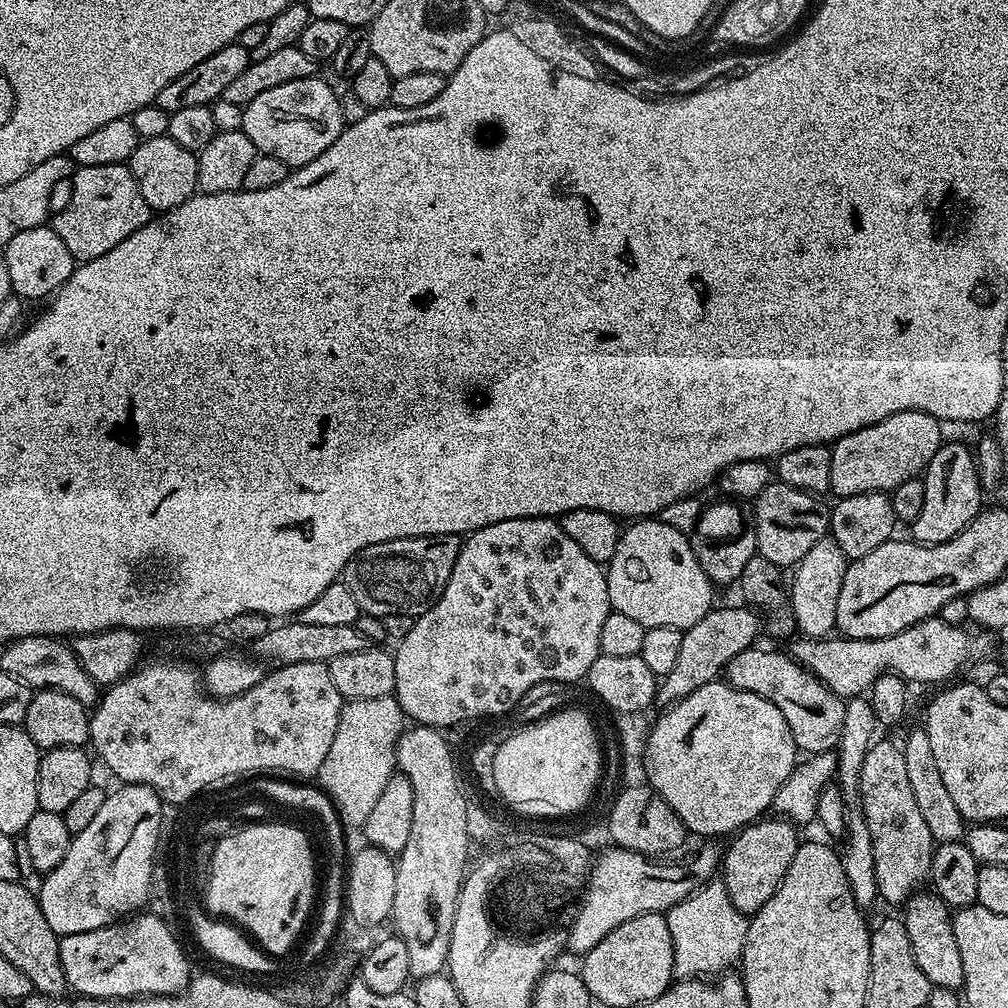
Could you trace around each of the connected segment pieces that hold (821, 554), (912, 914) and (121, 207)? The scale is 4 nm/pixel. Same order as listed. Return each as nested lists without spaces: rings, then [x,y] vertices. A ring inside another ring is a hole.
[[[826,535],[808,551],[795,565],[792,576],[792,592],[790,588],[790,615],[795,627],[800,628],[805,637],[824,638],[828,631],[836,628],[836,611],[838,610],[838,593],[842,591],[842,578],[846,574],[850,561],[845,556],[842,546]]]
[[[932,890],[917,891],[902,908],[902,919],[906,926],[906,934],[910,934],[910,947],[914,950],[914,958],[933,988],[960,990],[964,986],[962,950],[958,950],[958,938],[954,938],[952,918],[953,913],[948,904],[942,902],[942,898]]]
[[[128,164],[77,167],[73,171],[70,187],[72,193],[68,196],[68,205],[51,217],[50,227],[58,234],[58,238],[62,238],[62,242],[66,242],[66,250],[70,250],[70,254],[78,262],[102,258],[102,254],[114,250],[118,242],[126,242],[130,234],[142,230],[142,226],[146,226],[154,215],[146,198],[142,198],[142,190],[138,190],[138,182]]]

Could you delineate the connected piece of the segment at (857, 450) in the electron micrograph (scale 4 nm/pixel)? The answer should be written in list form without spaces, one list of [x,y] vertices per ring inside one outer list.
[[[899,412],[874,426],[854,430],[831,445],[830,492],[833,497],[867,492],[887,492],[902,482],[917,479],[927,468],[930,458],[938,454],[942,443],[941,421],[925,412]]]

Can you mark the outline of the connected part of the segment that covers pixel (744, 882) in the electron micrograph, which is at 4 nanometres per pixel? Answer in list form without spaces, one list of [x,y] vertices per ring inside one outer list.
[[[761,818],[735,833],[731,837],[732,845],[728,853],[722,856],[722,879],[726,894],[730,894],[730,902],[734,902],[734,906],[738,906],[738,910],[745,914],[762,910],[762,906],[770,902],[786,870],[790,870],[790,862],[794,862],[798,847],[797,825],[783,818],[768,819]]]

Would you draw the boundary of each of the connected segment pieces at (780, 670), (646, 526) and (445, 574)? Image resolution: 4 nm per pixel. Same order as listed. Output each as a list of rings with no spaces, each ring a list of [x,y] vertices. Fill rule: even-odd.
[[[753,646],[742,650],[726,669],[727,683],[738,690],[758,694],[766,702],[774,702],[782,710],[782,718],[794,734],[797,749],[804,754],[831,752],[840,743],[844,700],[830,690],[813,672],[808,672],[791,655],[771,652],[768,648]]]
[[[640,518],[623,529],[620,533],[618,550],[614,550],[614,558],[606,565],[608,577],[608,593],[612,603],[612,611],[627,614],[642,627],[674,626],[681,630],[694,626],[712,611],[712,591],[714,585],[708,575],[698,566],[698,558],[692,549],[692,540],[672,526],[663,523],[660,518]]]
[[[415,536],[414,538],[394,538],[366,546],[344,568],[343,583],[350,586],[350,594],[358,598],[361,613],[381,618],[390,614],[406,614],[413,618],[426,614],[444,593],[446,582],[454,570],[454,562],[462,547],[460,536]]]

